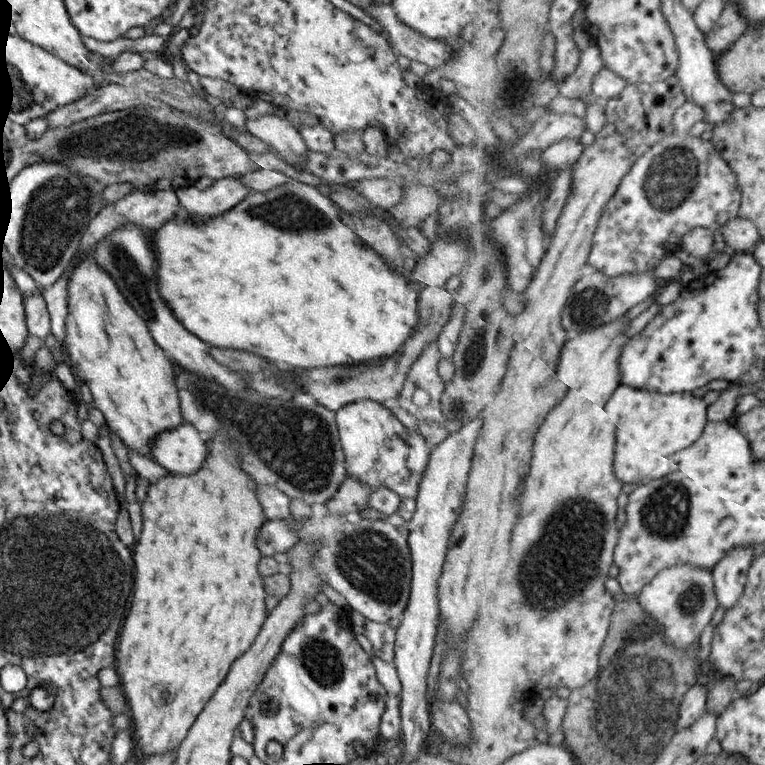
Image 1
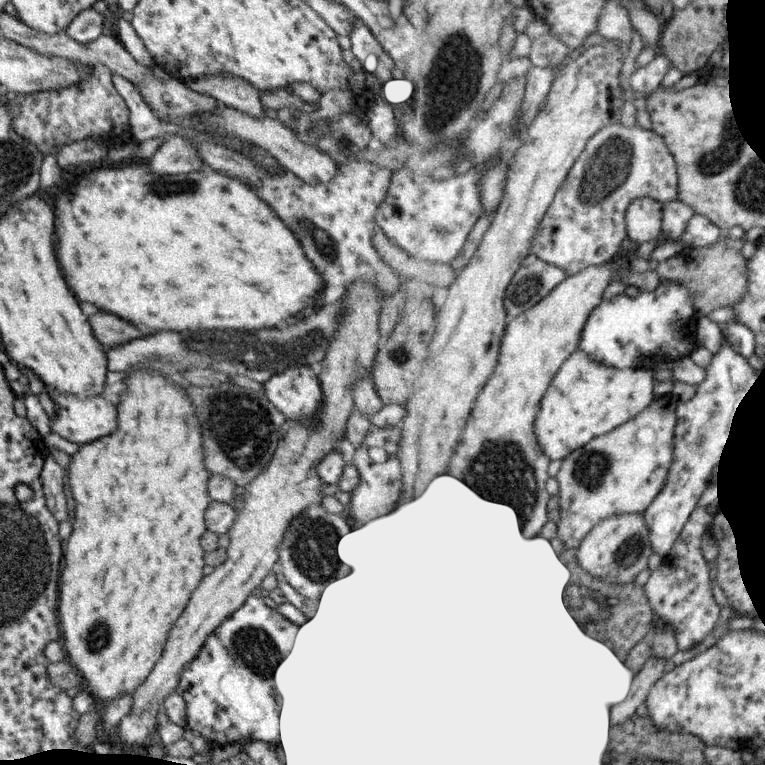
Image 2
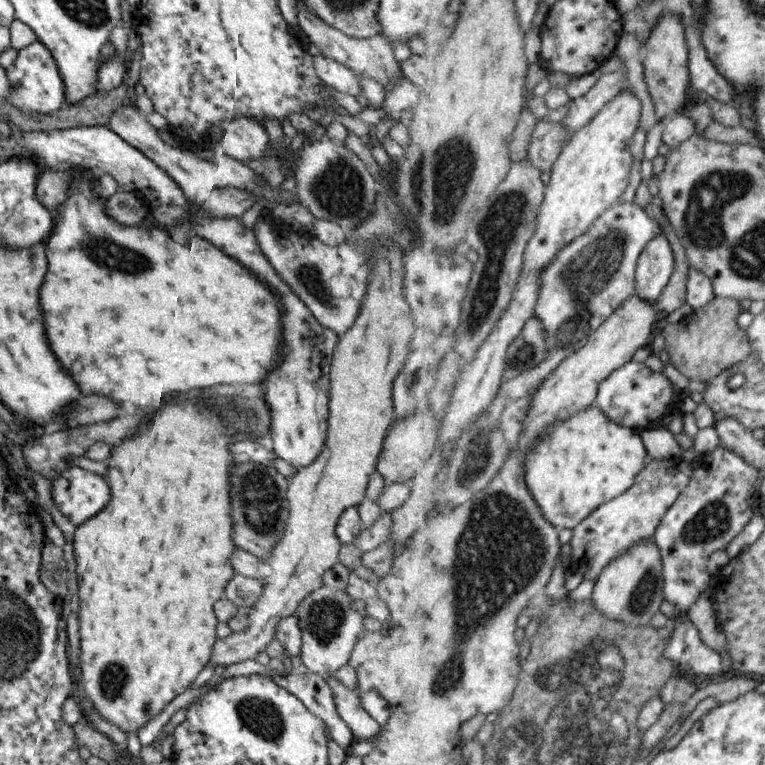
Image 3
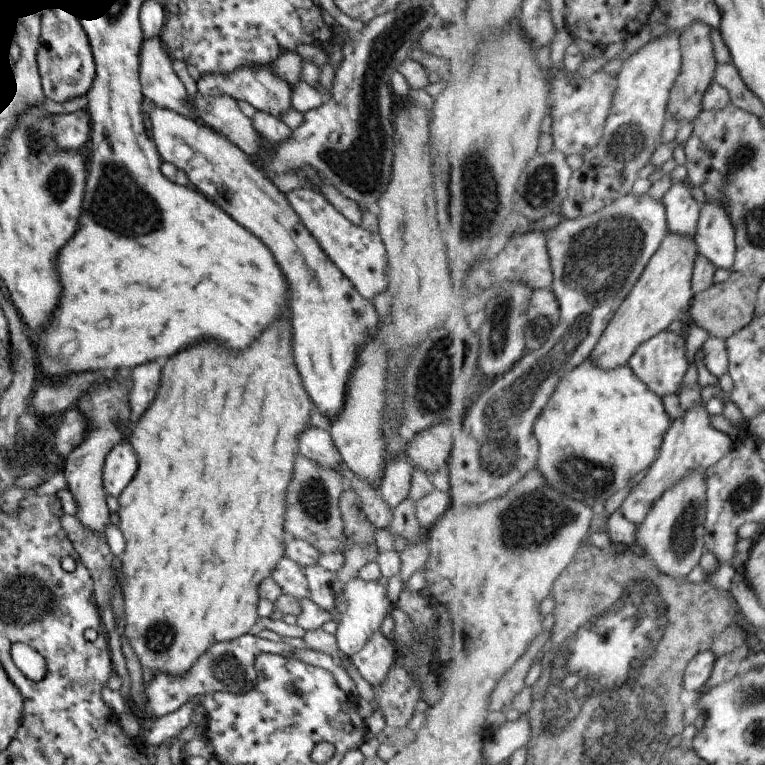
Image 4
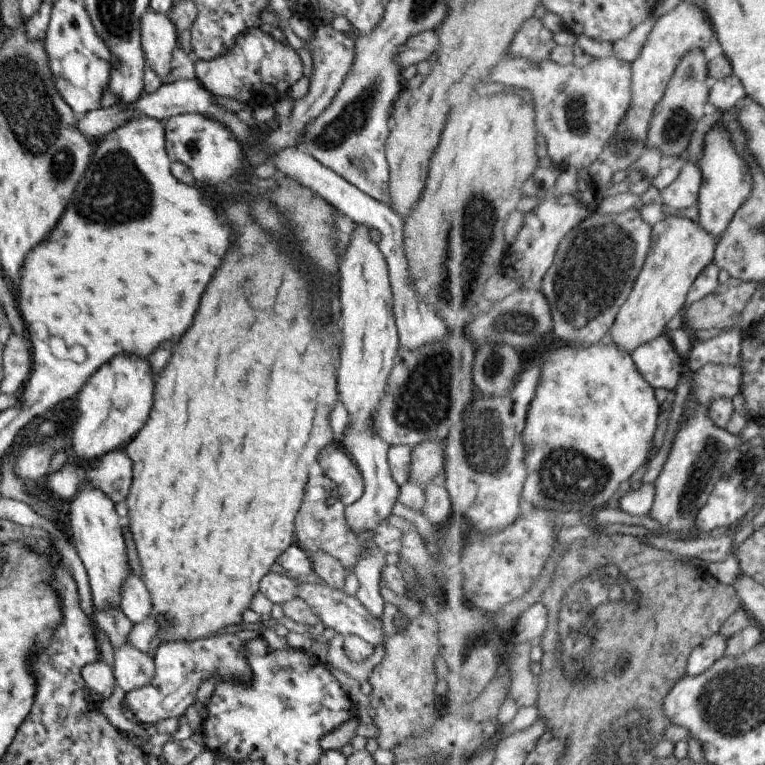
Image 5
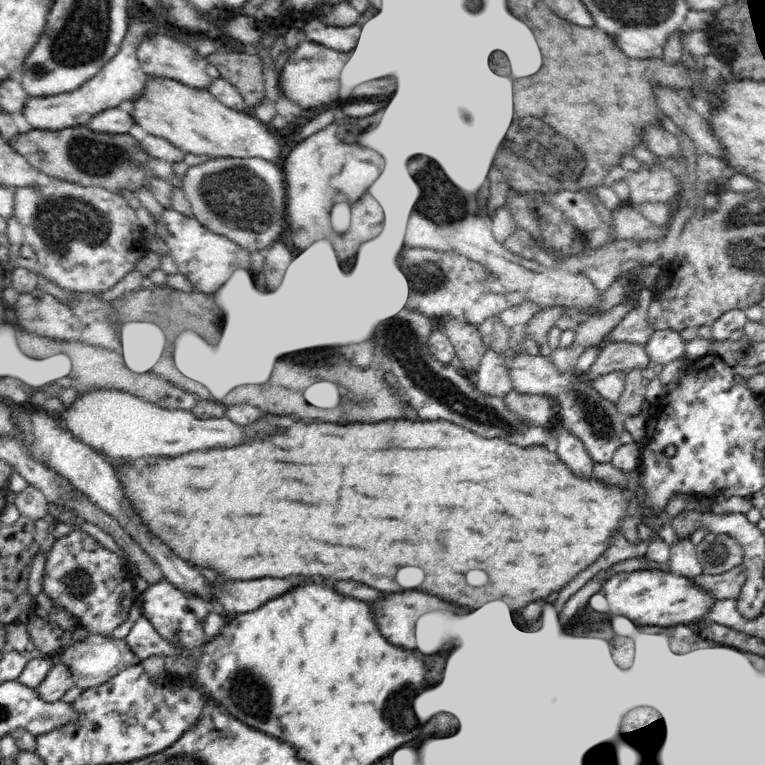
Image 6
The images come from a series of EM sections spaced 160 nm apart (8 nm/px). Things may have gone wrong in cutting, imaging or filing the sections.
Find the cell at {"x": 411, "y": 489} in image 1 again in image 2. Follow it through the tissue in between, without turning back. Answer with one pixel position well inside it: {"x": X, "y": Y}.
{"x": 296, "y": 393}

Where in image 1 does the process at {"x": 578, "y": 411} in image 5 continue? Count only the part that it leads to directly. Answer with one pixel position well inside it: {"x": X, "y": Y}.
{"x": 640, "y": 427}

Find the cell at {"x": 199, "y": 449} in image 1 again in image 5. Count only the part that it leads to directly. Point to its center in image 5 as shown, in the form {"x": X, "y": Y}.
{"x": 111, "y": 474}

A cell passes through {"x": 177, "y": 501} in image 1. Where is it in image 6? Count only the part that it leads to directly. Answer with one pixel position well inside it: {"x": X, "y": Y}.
{"x": 403, "y": 505}

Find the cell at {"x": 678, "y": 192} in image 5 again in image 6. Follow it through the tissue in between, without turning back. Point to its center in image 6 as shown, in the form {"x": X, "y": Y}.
{"x": 118, "y": 119}

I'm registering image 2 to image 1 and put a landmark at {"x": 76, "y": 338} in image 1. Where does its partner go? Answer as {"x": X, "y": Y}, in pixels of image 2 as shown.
{"x": 3, "y": 316}

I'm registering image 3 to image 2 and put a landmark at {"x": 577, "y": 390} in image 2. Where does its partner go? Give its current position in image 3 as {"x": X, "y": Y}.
{"x": 583, "y": 457}

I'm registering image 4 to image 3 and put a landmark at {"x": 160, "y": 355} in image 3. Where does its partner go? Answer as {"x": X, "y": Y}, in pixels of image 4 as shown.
{"x": 195, "y": 321}

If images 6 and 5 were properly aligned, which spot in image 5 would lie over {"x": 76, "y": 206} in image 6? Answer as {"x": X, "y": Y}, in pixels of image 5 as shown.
{"x": 617, "y": 118}

